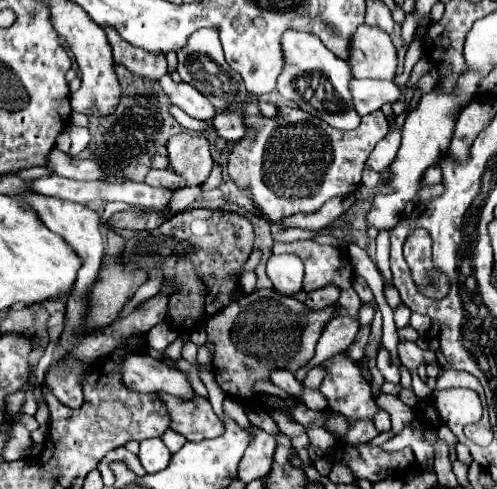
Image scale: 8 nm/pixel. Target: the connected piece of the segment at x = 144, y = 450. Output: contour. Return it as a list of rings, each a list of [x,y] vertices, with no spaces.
[[[144,439],[144,441],[140,441],[138,457],[148,473],[158,473],[160,469],[164,469],[168,465],[170,451],[162,443],[162,439]]]

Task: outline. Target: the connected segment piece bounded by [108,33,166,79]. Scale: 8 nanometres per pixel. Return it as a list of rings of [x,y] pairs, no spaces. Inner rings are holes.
[[[110,33],[110,43],[114,49],[114,61],[128,67],[136,75],[144,75],[150,79],[160,79],[166,75],[166,57],[146,53],[144,49],[138,49],[134,45],[128,45],[118,35]]]

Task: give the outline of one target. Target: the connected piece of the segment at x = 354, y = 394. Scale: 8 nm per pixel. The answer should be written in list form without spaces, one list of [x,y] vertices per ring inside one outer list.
[[[340,353],[328,359],[324,367],[328,369],[328,375],[322,381],[320,391],[328,399],[328,405],[346,417],[374,417],[378,405],[370,395],[370,383],[360,375],[358,363]]]

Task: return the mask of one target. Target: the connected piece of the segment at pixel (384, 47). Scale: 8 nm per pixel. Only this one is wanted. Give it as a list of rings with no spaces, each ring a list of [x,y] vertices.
[[[360,25],[352,39],[352,53],[348,65],[354,77],[394,81],[398,55],[390,37],[378,27]]]

